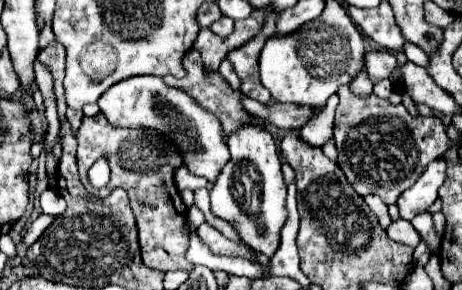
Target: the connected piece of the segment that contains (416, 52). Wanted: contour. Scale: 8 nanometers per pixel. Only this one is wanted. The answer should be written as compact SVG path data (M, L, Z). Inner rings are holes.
M406 41L405 43L404 54L408 60L416 63L417 65L427 67L429 64L428 55L421 48L409 41Z

